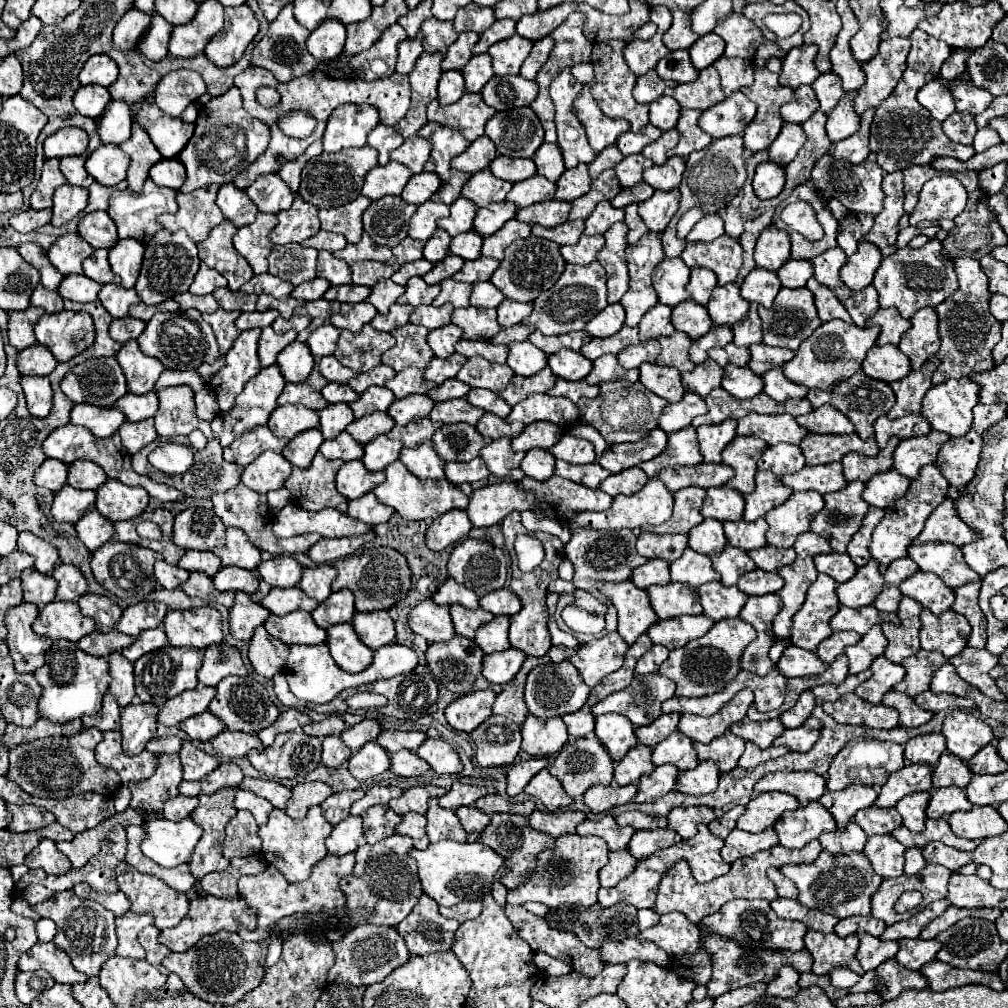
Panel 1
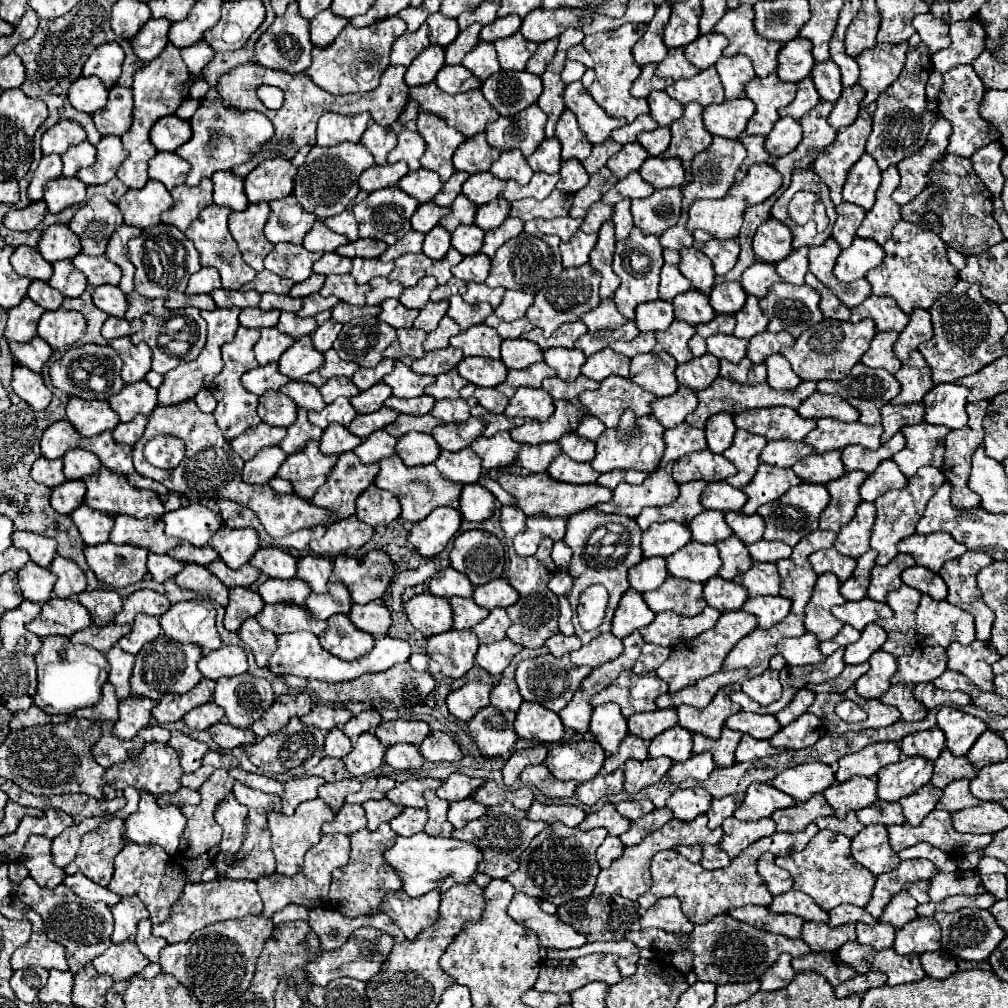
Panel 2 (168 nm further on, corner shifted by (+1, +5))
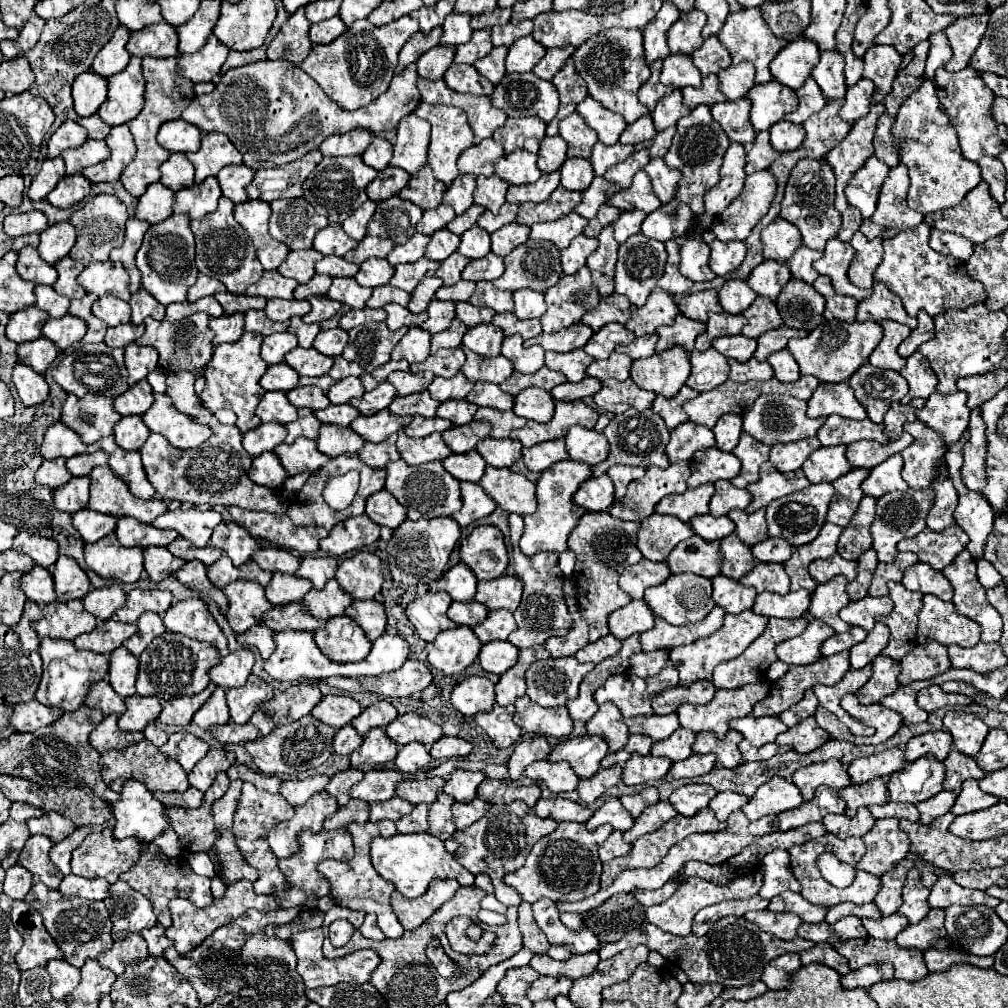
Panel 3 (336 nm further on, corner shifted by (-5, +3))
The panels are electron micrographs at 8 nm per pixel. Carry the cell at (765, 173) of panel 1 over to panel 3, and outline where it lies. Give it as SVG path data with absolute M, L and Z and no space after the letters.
M769 169L747 175L743 191L719 215L711 231L719 241L745 241L759 219L769 211L775 193L777 181Z

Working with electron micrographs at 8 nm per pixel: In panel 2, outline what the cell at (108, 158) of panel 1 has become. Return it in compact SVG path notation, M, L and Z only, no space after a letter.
M101 137L97 145L97 161L91 167L85 167L77 173L77 177L85 185L107 183L115 177L119 165L125 161L127 151L119 137Z

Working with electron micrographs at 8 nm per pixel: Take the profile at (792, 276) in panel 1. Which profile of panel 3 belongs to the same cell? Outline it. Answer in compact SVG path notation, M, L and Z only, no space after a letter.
M799 247L799 249L793 253L793 257L787 261L787 267L789 267L789 271L791 271L791 277L811 285L811 283L817 279L817 275L819 275L819 273L813 269L813 261L819 259L819 255L821 255L821 251L813 251L813 249L809 249L809 247Z

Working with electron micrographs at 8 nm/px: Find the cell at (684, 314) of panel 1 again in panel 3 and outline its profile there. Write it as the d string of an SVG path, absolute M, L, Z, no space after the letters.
M709 289L709 291L699 291L699 293L691 293L691 295L681 297L679 311L687 319L695 319L695 321L705 323L707 321L707 315L711 311L723 313L723 307L717 301L717 291L715 289Z

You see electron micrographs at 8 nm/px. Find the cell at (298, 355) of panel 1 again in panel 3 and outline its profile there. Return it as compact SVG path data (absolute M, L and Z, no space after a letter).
M295 347L293 351L289 351L289 353L285 355L285 363L291 365L299 375L319 377L319 375L323 375L323 373L329 373L329 369L331 369L331 365L333 365L333 359L321 355L321 353L315 351L313 347L311 347L311 349Z

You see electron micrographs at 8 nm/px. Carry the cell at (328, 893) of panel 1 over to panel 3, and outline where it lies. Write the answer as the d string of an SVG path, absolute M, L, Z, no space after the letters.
M339 829L339 831L319 831L319 833L311 833L311 831L303 831L303 835L299 835L301 841L301 849L299 853L295 853L291 859L283 859L279 861L279 869L285 875L289 887L283 889L281 893L273 893L277 907L279 909L291 909L291 907L301 907L305 905L305 901L317 897L325 897L331 891L331 883L317 871L317 865L325 859L337 859L337 861L349 861L353 857L353 839L351 833L347 829Z

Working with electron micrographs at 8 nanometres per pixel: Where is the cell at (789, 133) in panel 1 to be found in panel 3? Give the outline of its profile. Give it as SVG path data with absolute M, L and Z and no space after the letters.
M779 121L775 123L771 129L771 145L775 151L779 153L787 153L787 151L795 151L803 145L805 141L805 131L803 125L793 125L789 121Z

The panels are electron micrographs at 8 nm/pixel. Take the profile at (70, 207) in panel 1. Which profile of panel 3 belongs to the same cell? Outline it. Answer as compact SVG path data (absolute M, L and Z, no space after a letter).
M79 173L79 175L67 175L59 181L59 185L47 195L47 201L59 209L73 207L75 203L83 201L91 189L91 183Z

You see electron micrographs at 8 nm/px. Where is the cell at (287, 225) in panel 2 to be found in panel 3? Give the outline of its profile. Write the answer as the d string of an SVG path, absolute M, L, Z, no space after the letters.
M303 197L273 201L271 209L271 237L285 243L291 251L309 249L315 233L329 225L329 221L321 217Z

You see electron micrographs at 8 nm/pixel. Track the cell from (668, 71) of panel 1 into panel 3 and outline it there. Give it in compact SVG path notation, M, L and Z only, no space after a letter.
M675 53L669 55L663 61L663 71L661 71L661 81L665 85L673 85L677 89L681 87L699 87L701 85L701 75L699 69L693 65L691 55L683 55L683 53Z

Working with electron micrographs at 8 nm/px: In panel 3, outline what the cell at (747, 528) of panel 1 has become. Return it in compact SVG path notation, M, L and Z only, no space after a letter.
M759 509L755 513L745 513L745 511L729 511L729 517L735 521L737 529L735 535L749 547L755 543L761 543L767 539L767 523L765 523L765 509Z

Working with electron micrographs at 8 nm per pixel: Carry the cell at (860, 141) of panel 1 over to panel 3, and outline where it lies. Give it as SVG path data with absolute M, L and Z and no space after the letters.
M871 105L871 111L867 117L853 123L849 135L827 153L825 161L831 165L835 179L837 179L837 197L835 197L835 209L843 213L849 203L845 197L845 185L851 179L851 175L873 155L873 133L877 127L877 119L883 113L883 105Z

